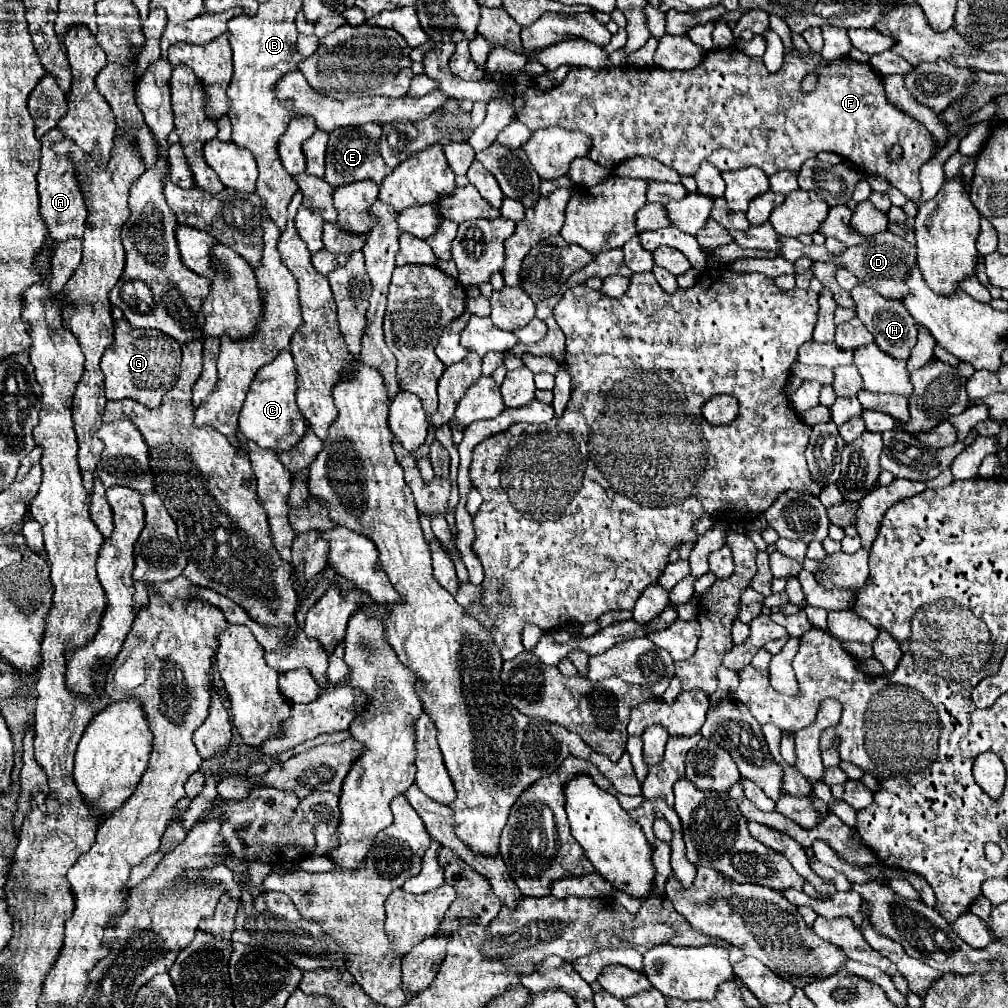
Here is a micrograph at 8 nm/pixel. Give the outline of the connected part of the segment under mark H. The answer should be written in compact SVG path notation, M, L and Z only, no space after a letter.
M858 284L850 294L852 294L854 304L856 304L856 316L872 332L878 348L884 350L886 354L892 354L892 358L906 360L916 344L918 328L916 328L916 320L908 314L908 310L904 310L904 304L888 300L864 284Z

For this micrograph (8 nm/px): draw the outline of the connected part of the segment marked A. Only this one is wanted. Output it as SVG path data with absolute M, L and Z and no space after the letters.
M58 128L50 130L42 138L42 162L40 162L40 172L38 172L38 192L40 192L40 216L50 232L50 236L56 242L66 242L68 238L80 238L84 234L84 222L86 222L86 206L84 206L84 196L80 192L78 180L74 176L74 164L66 156L56 156L52 152L52 144L62 140L64 136L60 134Z

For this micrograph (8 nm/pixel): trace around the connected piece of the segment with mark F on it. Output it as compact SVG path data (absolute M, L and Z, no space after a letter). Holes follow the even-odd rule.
M724 48L724 50L710 50L706 56L704 56L704 62L700 62L700 66L692 68L692 70L686 70L686 72L680 72L680 70L664 70L664 68L656 68L656 66L650 66L650 68L606 68L606 70L592 70L592 68L578 68L574 66L562 84L546 90L546 92L538 92L534 86L530 86L526 92L524 92L524 108L518 112L516 116L522 124L526 124L532 132L538 130L538 128L546 128L546 126L560 126L564 130L580 130L584 134L588 134L592 138L592 150L590 150L590 158L602 166L616 166L628 158L636 158L636 156L648 156L648 158L654 158L670 168L674 168L680 176L694 176L696 170L700 168L700 162L702 160L708 160L710 164L714 164L718 170L740 170L744 166L758 166L760 170L764 170L768 176L776 174L776 172L782 172L782 170L790 170L790 172L798 172L800 166L808 160L808 158L814 158L818 152L826 150L826 152L834 152L838 156L842 156L844 160L848 160L856 170L860 170L862 174L866 176L884 176L890 180L890 184L894 188L898 188L902 194L906 194L910 200L918 200L920 198L920 182L918 182L918 170L924 162L928 162L928 158L932 156L932 150L934 150L934 140L932 140L932 134L928 134L928 130L914 118L910 118L908 114L896 110L884 96L884 86L882 86L882 78L868 66L868 64L860 64L860 62L854 62L852 58L842 58L842 60L836 60L836 62L830 62L830 66L824 66L820 64L820 54L808 54L808 56L800 56L796 50L790 52L790 56L786 56L786 62L784 66L770 74L762 62L762 58L750 58L746 56L744 52L736 50L736 48ZM810 70L816 70L820 74L818 78L818 86L814 92L810 94L802 94L800 92L800 82L804 80L804 76L810 72ZM894 144L900 144L904 154L902 154L902 160L898 162L890 162L886 158L886 152L890 146Z

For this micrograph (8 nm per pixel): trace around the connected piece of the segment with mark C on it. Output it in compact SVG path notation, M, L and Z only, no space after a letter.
M288 350L258 370L240 412L240 432L246 436L246 440L252 440L258 446L278 454L294 448L300 442L300 438L306 434L306 422L296 406L296 388L296 366Z

